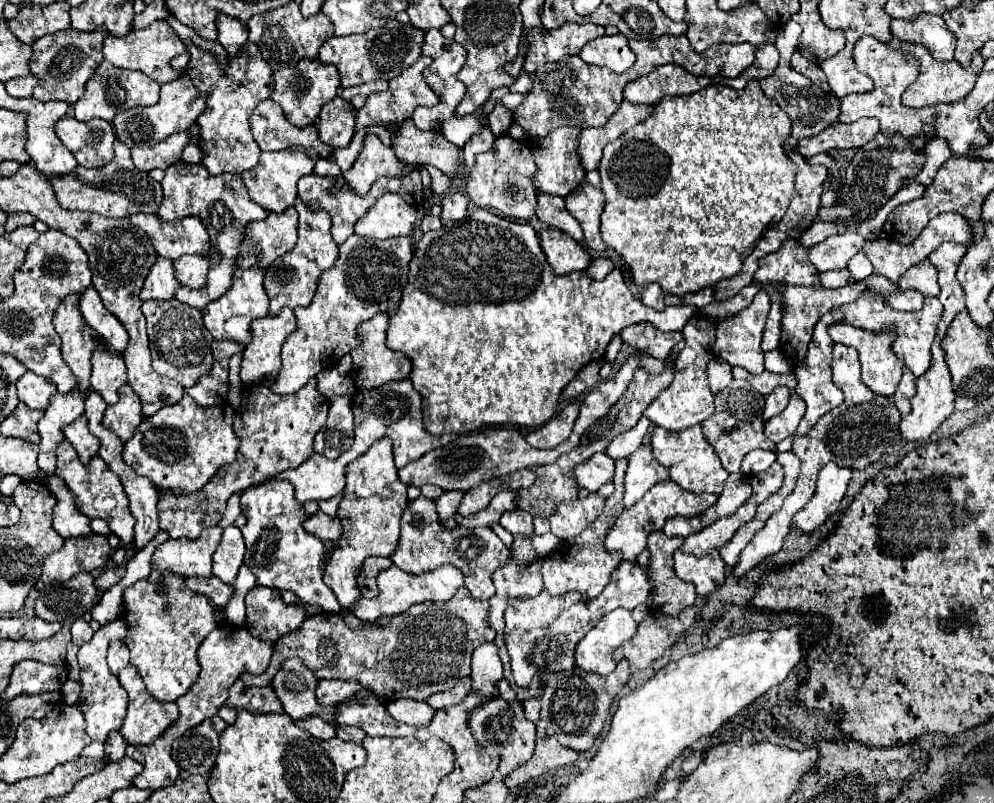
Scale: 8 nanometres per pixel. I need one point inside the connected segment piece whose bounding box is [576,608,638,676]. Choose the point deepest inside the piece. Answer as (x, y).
(594, 652)

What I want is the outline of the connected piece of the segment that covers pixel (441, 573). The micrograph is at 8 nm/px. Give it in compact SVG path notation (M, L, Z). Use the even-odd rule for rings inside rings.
M390 566L386 570L382 570L382 574L378 574L376 578L376 584L378 584L378 598L360 598L358 600L358 606L354 606L354 616L362 618L362 620L376 620L378 616L382 614L402 614L404 610L408 610L410 606L414 604L420 604L420 602L448 602L456 590L464 584L462 582L462 572L456 570L456 566L440 566L438 570L430 572L430 574L422 574L422 576L414 576L414 574L406 574L404 570L400 570L398 566Z

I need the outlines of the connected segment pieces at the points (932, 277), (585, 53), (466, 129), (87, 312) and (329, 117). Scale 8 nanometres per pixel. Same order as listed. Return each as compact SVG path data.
M922 260L920 264L914 264L902 278L898 280L900 290L920 290L924 296L938 296L938 282L936 282L936 268Z
M622 34L590 40L578 56L582 60L586 60L588 64L604 66L604 68L610 68L612 72L618 72L618 74L626 72L636 60L634 52L628 48L626 36L622 36Z
M482 106L472 114L468 114L466 118L450 118L450 120L440 122L440 130L442 130L444 138L462 150L464 144L466 144L472 136L480 134L481 123L476 113L480 113L481 111Z
M88 288L82 294L80 300L80 312L86 318L86 322L108 342L112 344L112 348L116 348L118 352L126 350L128 344L128 334L126 328L104 308L98 292L94 288Z
M340 96L328 102L318 118L318 136L332 148L346 148L354 136L356 114Z

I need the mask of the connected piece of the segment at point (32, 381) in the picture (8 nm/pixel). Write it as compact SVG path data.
M26 372L18 380L16 388L18 388L18 398L26 402L26 406L32 410L46 410L46 406L50 404L50 398L58 392L54 382L34 372Z

